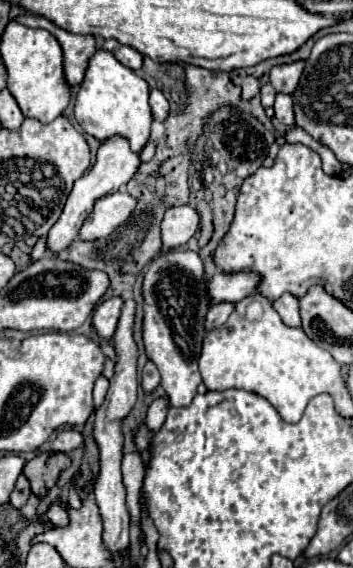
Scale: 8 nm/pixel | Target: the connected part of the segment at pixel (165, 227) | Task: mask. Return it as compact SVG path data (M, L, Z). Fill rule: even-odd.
M190 205L170 207L162 221L162 243L170 249L188 243L200 227L200 215Z

